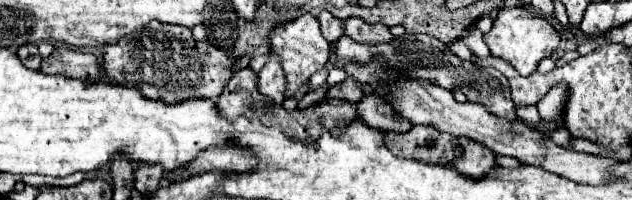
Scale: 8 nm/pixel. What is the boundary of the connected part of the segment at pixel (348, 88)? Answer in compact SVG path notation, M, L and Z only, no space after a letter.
M347 78L341 84L335 84L327 90L325 100L331 100L331 98L341 98L347 102L359 102L363 98L363 92L361 92L361 88L357 88L357 82L353 78Z

